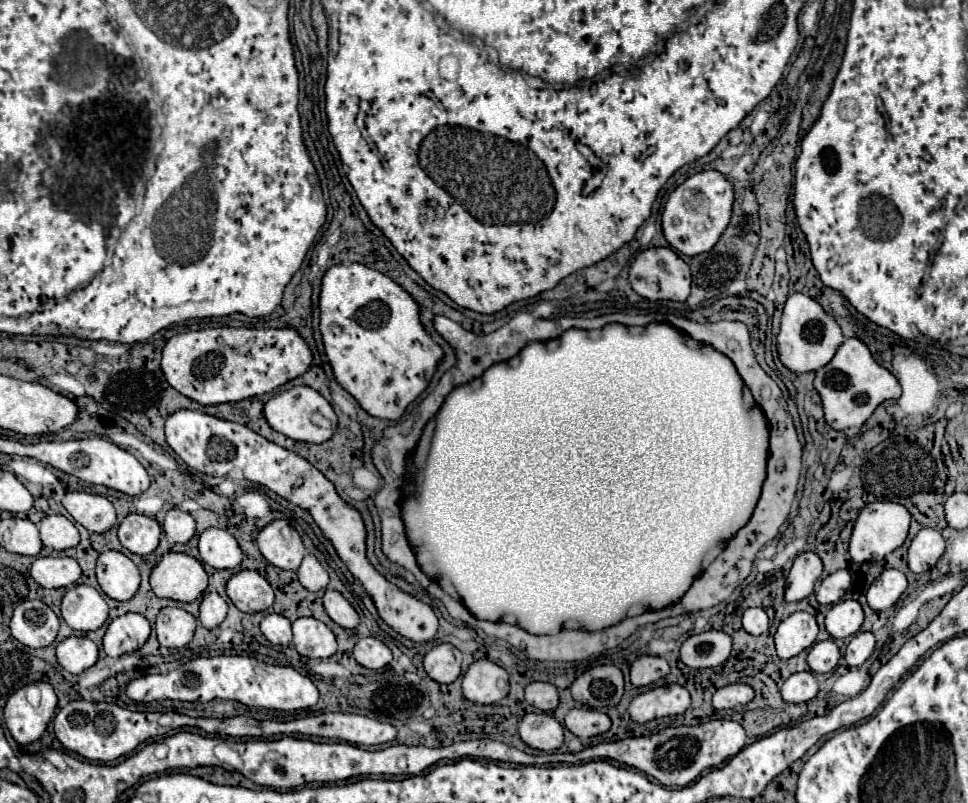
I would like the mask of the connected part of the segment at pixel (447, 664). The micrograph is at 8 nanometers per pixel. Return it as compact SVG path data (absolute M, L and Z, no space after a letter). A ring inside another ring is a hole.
M441 643L427 651L423 665L437 683L453 683L461 675L461 653L451 643Z

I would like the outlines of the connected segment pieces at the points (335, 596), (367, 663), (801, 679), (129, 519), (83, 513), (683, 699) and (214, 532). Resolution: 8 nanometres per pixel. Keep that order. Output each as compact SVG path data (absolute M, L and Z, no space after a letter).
M327 589L323 595L323 605L327 615L341 627L345 629L355 629L359 625L359 615L357 611L351 607L351 603L339 593L339 591L331 591Z
M361 637L355 643L353 655L355 655L357 663L361 663L367 669L381 669L393 659L389 647L375 637Z
M793 673L781 687L781 695L787 703L803 703L819 693L819 683L813 673Z
M129 513L117 527L119 541L125 549L137 555L147 555L155 551L161 535L161 527L155 519L139 513Z
M67 491L63 495L63 507L77 523L93 533L103 533L117 523L113 505L105 497L95 493Z
M671 683L653 687L637 695L629 705L629 715L637 723L651 721L655 717L677 716L685 713L691 705L691 695L685 687Z
M209 527L199 535L199 555L215 569L235 569L241 563L241 549L235 537L217 527Z

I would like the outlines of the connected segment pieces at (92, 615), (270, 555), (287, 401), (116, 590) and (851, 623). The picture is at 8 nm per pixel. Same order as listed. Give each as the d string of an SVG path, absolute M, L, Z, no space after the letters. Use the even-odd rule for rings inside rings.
M75 585L73 589L69 589L63 597L63 603L61 603L61 611L65 611L65 623L75 629L75 631L95 631L99 629L105 621L107 621L107 603L105 599L101 597L101 593L89 585Z
M275 519L265 525L257 537L263 557L281 569L297 569L305 557L305 547L299 533L285 521Z
M303 385L303 387L291 387L291 389L287 389L287 391L283 391L283 393L275 395L275 397L271 397L271 399L265 403L263 413L265 413L265 419L269 421L269 425L271 425L275 431L279 431L279 433L283 433L285 437L291 437L291 439L295 439L295 441L323 443L323 441L327 441L327 439L333 435L333 431L337 429L337 415L335 415L335 411L333 411L333 407L329 405L329 401L327 401L319 391L315 391L315 389L311 389L311 387L305 387L305 385ZM313 413L321 413L325 419L329 419L329 421L331 421L331 429L323 429L323 427L313 425L313 421L311 421Z
M105 551L97 557L99 587L115 601L129 601L139 589L141 577L137 565L119 551Z
M853 599L835 603L825 617L825 627L833 639L855 635L861 625L863 625L863 609Z

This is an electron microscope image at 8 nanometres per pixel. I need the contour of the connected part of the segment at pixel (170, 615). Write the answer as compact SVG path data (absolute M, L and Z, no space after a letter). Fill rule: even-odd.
M165 607L155 621L157 639L163 647L185 647L195 633L195 617L181 607Z

